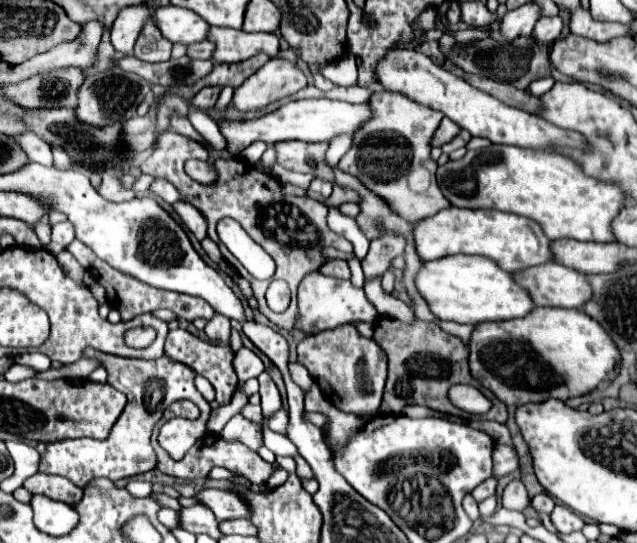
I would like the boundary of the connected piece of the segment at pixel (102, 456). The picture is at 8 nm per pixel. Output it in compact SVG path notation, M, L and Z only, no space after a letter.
M84 351L84 357L88 359L100 359L100 367L108 371L108 383L122 391L128 399L126 407L112 427L112 433L108 439L64 439L58 443L50 443L48 451L42 455L40 461L40 473L50 475L62 475L66 479L72 479L74 485L86 487L96 477L108 477L112 481L132 477L138 473L152 471L156 467L156 455L150 445L150 433L154 423L160 421L164 409L178 401L178 399L190 399L200 409L204 419L210 417L210 403L198 393L194 387L194 371L190 367L184 367L182 363L176 363L170 357L160 357L154 361L146 359L126 359L116 355L104 355L102 351Z

